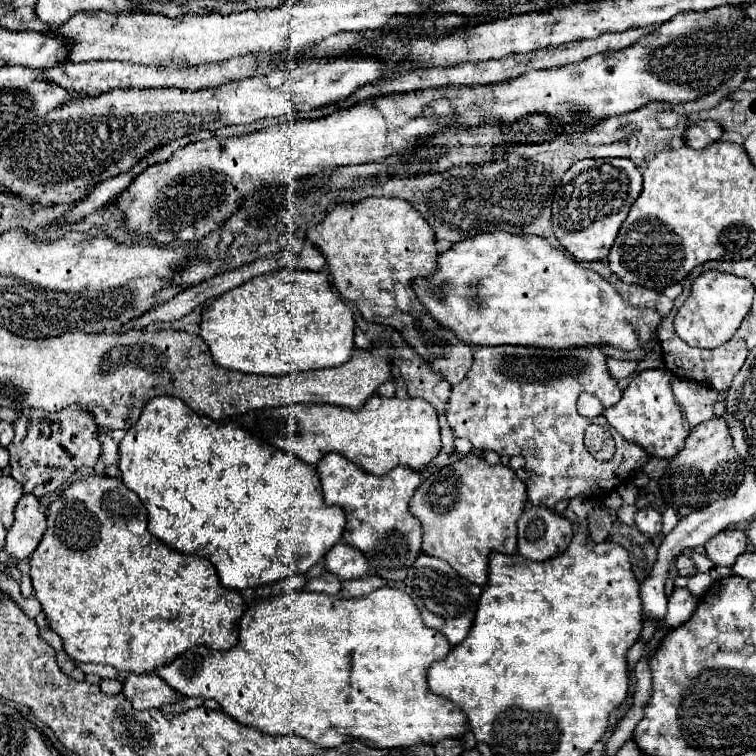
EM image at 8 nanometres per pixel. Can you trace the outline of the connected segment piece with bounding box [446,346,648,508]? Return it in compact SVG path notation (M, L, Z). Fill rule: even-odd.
M482 346L474 352L474 364L466 378L452 386L446 418L458 438L468 438L476 450L494 450L506 456L524 456L526 470L530 470L528 498L536 506L554 508L560 500L572 500L578 494L598 498L622 484L622 474L646 466L648 454L638 444L626 442L606 420L604 414L584 418L576 410L576 400L582 392L596 396L602 406L612 406L622 398L618 380L614 380L606 366L608 356L598 346L572 346L564 350L544 350L534 346ZM590 424L606 426L616 440L616 454L610 462L598 462L584 446L584 430Z

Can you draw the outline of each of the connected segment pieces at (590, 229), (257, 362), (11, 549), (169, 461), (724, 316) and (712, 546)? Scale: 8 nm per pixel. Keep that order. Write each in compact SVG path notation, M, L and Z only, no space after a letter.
M586 158L562 176L552 200L552 224L558 242L576 260L606 260L634 200L642 192L642 174L630 158Z
M284 268L274 274L252 278L250 282L216 296L202 314L200 338L208 344L212 360L222 368L246 374L294 374L348 362L354 350L354 314L340 294L332 290L324 272Z
M26 494L18 502L14 516L16 520L6 534L4 550L16 560L24 560L36 550L38 542L42 540L46 532L46 516L40 512L40 502L32 494Z
M158 396L148 400L148 404L144 406L144 412L140 416L140 420L126 432L126 436L120 442L120 460L118 460L118 468L120 468L120 478L122 482L138 494L140 502L144 504L144 508L148 510L148 530L162 540L164 544L168 544L170 548L178 550L178 552L186 552L186 554L198 554L208 558L220 578L220 584L224 588L232 588L232 590L246 590L246 588L256 588L278 580L284 580L292 574L306 574L316 562L320 562L326 552L342 538L344 526L346 526L346 516L344 510L338 506L328 506L324 504L322 498L322 488L320 488L320 476L316 472L314 466L302 462L300 458L286 454L284 450L278 450L276 446L268 446L264 442L258 442L254 436L242 432L238 426L226 426L220 424L216 420L210 420L208 416L200 416L196 412L192 412L180 398L172 398L172 396Z
M708 270L700 274L692 284L690 296L686 298L686 302L680 306L676 314L674 328L678 336L686 344L698 346L698 348L716 348L724 344L734 336L742 318L748 314L752 304L752 294L754 294L752 290L754 288L748 280L732 274L724 274L718 270Z
M728 528L718 532L714 538L710 538L710 542L704 546L708 558L718 564L718 566L732 566L736 562L736 558L746 552L746 544L748 544L748 536L742 530L736 528Z

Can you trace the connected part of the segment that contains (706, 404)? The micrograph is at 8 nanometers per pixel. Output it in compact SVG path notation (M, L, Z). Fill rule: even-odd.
M674 378L672 392L674 392L676 400L684 406L686 418L692 428L712 420L712 416L714 416L712 406L714 406L714 402L720 400L720 394L716 390L706 388L704 384L696 382L696 380Z

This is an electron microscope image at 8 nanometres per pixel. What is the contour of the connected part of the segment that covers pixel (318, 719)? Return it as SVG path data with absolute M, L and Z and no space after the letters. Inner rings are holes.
M382 588L376 590L374 594L362 596L362 598L344 598L344 596L328 596L328 594L318 594L318 592L294 592L294 594L284 594L284 596L270 596L270 598L258 598L252 606L244 610L244 616L240 620L240 638L234 648L228 650L212 650L208 646L194 646L182 654L178 654L172 662L158 666L152 670L152 674L164 678L168 686L172 686L176 692L184 696L200 696L200 698L212 698L216 700L222 710L232 716L234 720L254 726L266 734L292 734L292 736L302 736L308 738L310 742L324 746L324 748L334 748L340 746L346 740L362 740L363 743L372 748L398 748L398 746L414 746L418 742L440 742L444 738L458 738L468 730L468 720L466 716L446 698L436 696L426 682L426 674L432 662L442 660L450 652L450 642L432 628L426 628L422 624L422 618L418 614L418 608L410 600L410 596L402 590L396 588Z

